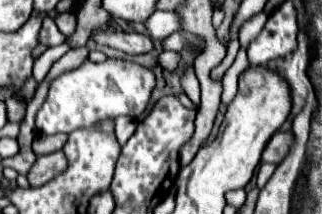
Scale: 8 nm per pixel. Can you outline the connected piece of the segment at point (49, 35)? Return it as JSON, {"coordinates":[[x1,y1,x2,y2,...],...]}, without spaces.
{"coordinates":[[45,16,43,18,43,28,39,32,39,44,47,44,47,46,57,46,63,44,65,36,59,32,59,28,55,26,55,20]]}

